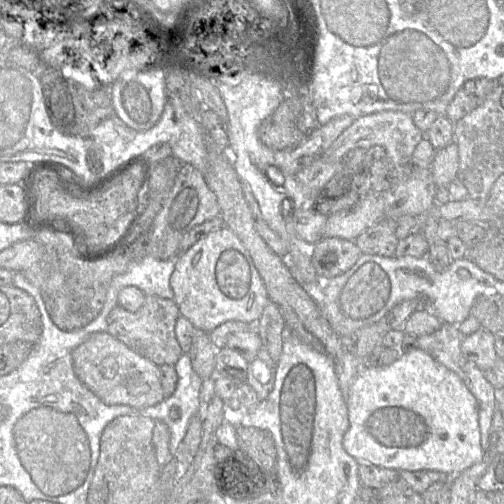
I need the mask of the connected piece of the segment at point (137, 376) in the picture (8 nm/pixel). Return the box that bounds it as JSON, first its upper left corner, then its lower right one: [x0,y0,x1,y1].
[72,332,165,408]

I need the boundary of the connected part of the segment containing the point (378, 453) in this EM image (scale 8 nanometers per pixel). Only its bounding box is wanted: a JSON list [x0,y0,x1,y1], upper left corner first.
[343,347,484,475]

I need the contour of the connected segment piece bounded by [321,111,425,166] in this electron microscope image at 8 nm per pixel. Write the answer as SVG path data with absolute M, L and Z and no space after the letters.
M380 111L364 115L346 128L323 153L322 159L331 162L341 162L343 157L354 148L365 150L372 146L380 145L386 150L386 157L399 166L406 166L414 149L425 137L425 133L414 124L413 117L409 113L401 111Z

